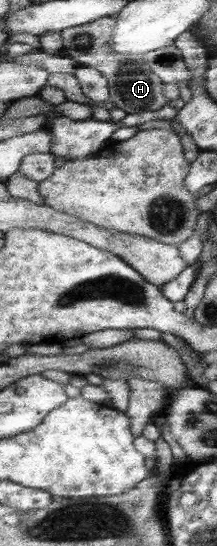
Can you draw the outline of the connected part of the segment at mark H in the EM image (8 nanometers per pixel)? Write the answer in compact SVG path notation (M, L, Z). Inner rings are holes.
M104 17L88 25L71 27L63 32L68 55L80 64L98 69L111 86L111 103L128 111L128 114L156 112L167 107L171 101L166 97L166 83L148 66L147 56L135 57L115 52L115 33L119 20L117 17Z

